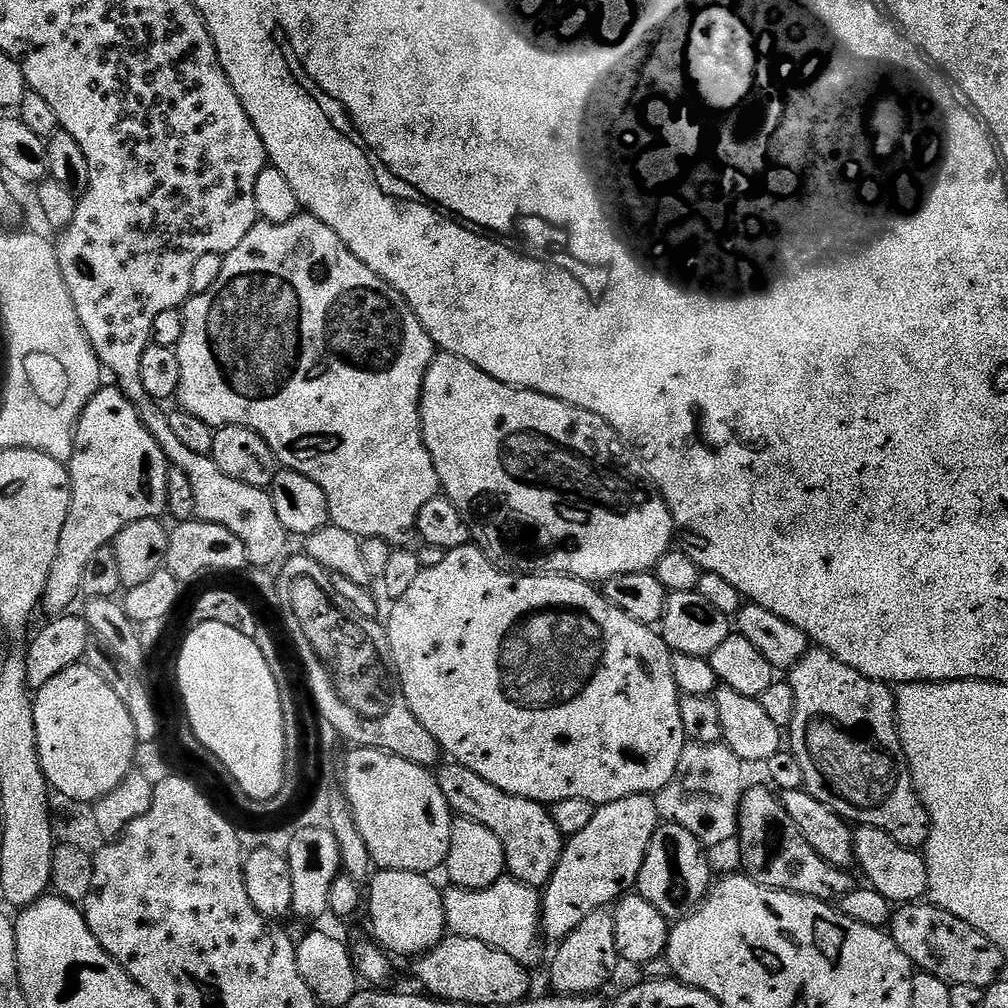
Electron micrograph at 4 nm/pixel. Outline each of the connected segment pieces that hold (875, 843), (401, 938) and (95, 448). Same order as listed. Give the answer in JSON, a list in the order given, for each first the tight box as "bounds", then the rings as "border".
[{"bounds":[852,826,928,906],"border":[[[860,826],[852,837],[852,854],[855,867],[865,876],[867,887],[873,888],[893,906],[918,904],[927,897],[928,875],[923,855],[915,848],[907,848],[898,842],[883,827]]]},{"bounds":[366,870,445,958],"border":[[[380,870],[367,885],[366,912],[368,908],[368,920],[372,923],[371,935],[393,957],[419,958],[445,939],[444,892],[436,889],[428,879],[423,872]]]},{"bounds":[42,386,168,617],"border":[[[115,386],[101,387],[99,392],[94,394],[94,398],[90,398],[90,402],[86,406],[86,410],[80,416],[80,421],[76,423],[76,443],[72,450],[72,458],[67,465],[68,476],[72,479],[72,501],[70,502],[70,510],[66,514],[66,526],[62,526],[62,538],[58,538],[58,552],[54,554],[54,564],[50,566],[49,577],[46,578],[46,588],[44,590],[44,598],[42,601],[43,611],[48,611],[49,617],[65,615],[69,611],[68,608],[76,599],[81,599],[82,593],[82,570],[86,570],[86,562],[90,562],[90,558],[94,558],[94,554],[98,554],[98,550],[109,547],[115,540],[117,534],[122,530],[126,530],[126,526],[130,526],[139,520],[155,520],[163,517],[168,510],[168,499],[166,498],[166,490],[168,489],[168,459],[163,450],[158,446],[158,442],[150,434],[148,427],[140,421],[140,416],[136,412],[136,406],[131,404],[126,398],[126,394],[122,394],[122,390]]]}]

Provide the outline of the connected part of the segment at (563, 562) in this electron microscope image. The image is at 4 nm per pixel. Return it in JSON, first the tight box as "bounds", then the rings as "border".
{"bounds":[420,354,674,582],"border":[[[440,354],[433,360],[424,379],[424,389],[420,395],[420,430],[424,433],[424,445],[428,448],[430,458],[434,462],[434,470],[440,479],[443,495],[460,511],[460,516],[468,516],[468,508],[472,508],[472,500],[476,500],[476,508],[480,508],[480,500],[488,500],[488,496],[492,496],[492,500],[500,504],[500,496],[504,496],[504,500],[512,504],[512,512],[520,512],[526,523],[534,525],[538,530],[540,540],[544,540],[544,548],[552,552],[552,564],[556,564],[556,568],[564,568],[564,576],[573,576],[576,580],[603,582],[622,574],[652,572],[656,563],[673,547],[674,525],[667,504],[659,495],[647,496],[642,489],[635,488],[618,469],[611,468],[612,456],[607,448],[607,436],[610,436],[610,432],[604,421],[593,412],[584,412],[580,408],[575,408],[573,404],[563,404],[561,400],[555,400],[552,396],[543,396],[541,392],[512,388],[509,384],[490,378],[461,356]]]}

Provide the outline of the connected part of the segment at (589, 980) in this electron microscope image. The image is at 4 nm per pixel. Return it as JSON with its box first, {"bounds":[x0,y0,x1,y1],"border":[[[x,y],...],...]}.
{"bounds":[552,908,621,996],"border":[[[608,908],[594,910],[587,918],[582,918],[578,926],[566,937],[559,941],[556,957],[552,960],[553,993],[561,996],[591,996],[599,993],[600,987],[607,982],[615,970],[616,964],[621,963],[614,938],[614,918]]]}

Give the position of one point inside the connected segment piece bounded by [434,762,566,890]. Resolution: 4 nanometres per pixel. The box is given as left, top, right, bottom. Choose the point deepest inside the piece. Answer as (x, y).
(532, 845)

